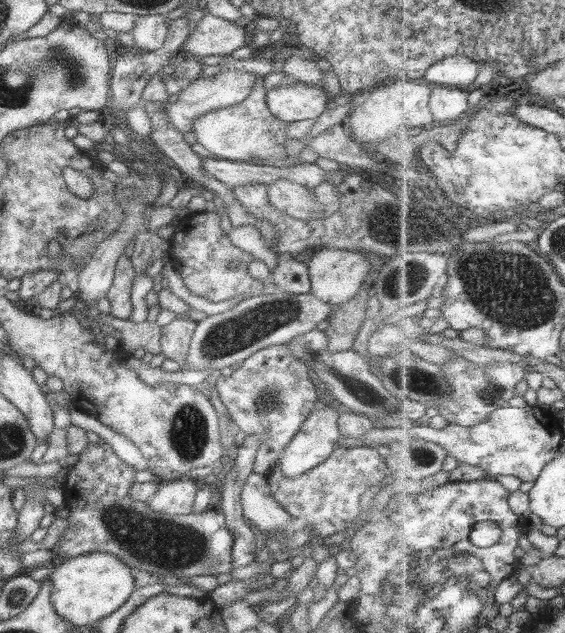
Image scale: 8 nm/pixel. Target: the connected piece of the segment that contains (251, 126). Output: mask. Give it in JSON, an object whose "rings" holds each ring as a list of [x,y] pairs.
{"rings":[[[257,75],[251,92],[237,105],[201,114],[192,125],[196,142],[208,150],[213,158],[232,162],[254,163],[255,160],[284,160],[285,123],[270,114],[265,103],[266,88],[262,75]]]}

